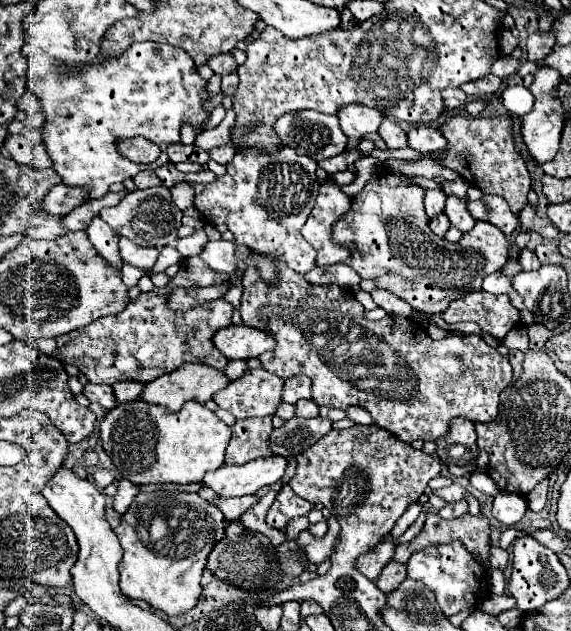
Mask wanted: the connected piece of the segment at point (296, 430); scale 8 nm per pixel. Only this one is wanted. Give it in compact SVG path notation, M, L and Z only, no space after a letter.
M293 417L289 419L281 429L275 429L271 435L271 447L275 453L283 457L293 457L295 453L305 451L309 445L317 443L325 433L329 433L333 427L331 419L313 417L303 419Z

